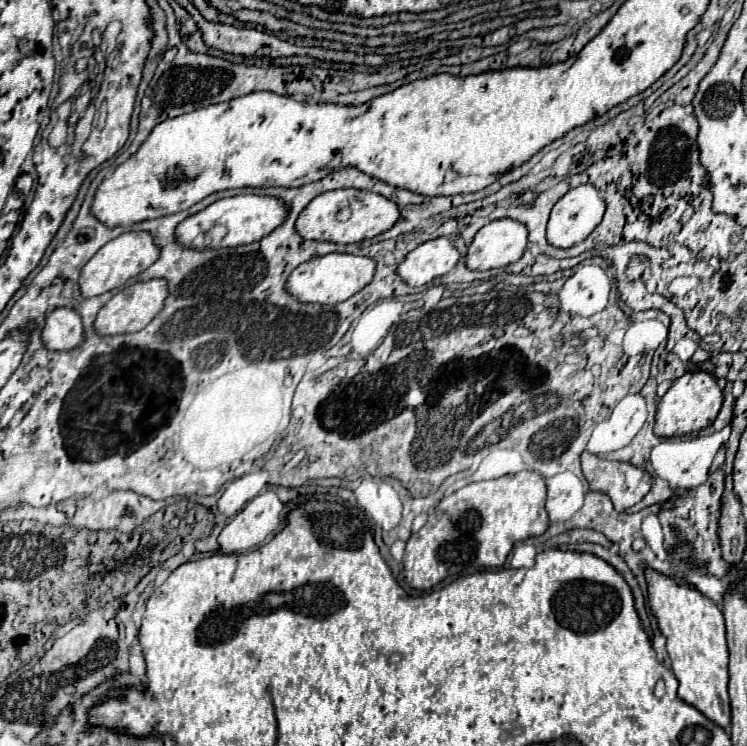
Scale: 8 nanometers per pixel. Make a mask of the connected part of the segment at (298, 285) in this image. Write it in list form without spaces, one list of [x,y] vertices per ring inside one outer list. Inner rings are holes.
[[[329,253],[323,257],[313,257],[291,273],[287,289],[303,303],[321,303],[321,305],[341,303],[351,295],[359,293],[365,285],[369,285],[369,281],[375,275],[375,265],[377,263],[373,257],[351,255],[351,253]]]

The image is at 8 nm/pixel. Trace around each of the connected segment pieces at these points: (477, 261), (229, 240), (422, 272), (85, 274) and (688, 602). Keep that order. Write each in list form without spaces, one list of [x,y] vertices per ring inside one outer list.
[[[497,219],[479,229],[467,249],[467,267],[473,271],[501,269],[517,263],[529,241],[529,231],[515,219]]]
[[[235,195],[229,199],[219,199],[213,205],[209,205],[207,209],[187,217],[183,223],[179,223],[177,227],[177,241],[185,247],[191,247],[195,237],[201,233],[207,233],[213,225],[221,223],[227,227],[227,235],[221,241],[221,247],[237,247],[237,245],[247,245],[253,241],[261,241],[263,237],[267,237],[273,229],[277,229],[285,217],[289,215],[289,207],[285,205],[285,201],[271,197],[271,195]]]
[[[451,237],[431,239],[421,243],[405,257],[405,261],[399,265],[399,275],[411,287],[423,287],[435,277],[449,273],[457,265],[461,255],[463,245],[459,239]]]
[[[145,231],[121,233],[119,237],[115,237],[107,245],[103,245],[91,257],[91,261],[83,267],[81,277],[79,277],[81,295],[93,297],[93,295],[111,291],[115,287],[121,287],[125,281],[137,277],[141,271],[145,271],[149,265],[153,265],[153,261],[157,261],[157,253],[161,253],[161,249],[157,249],[157,245],[153,245],[153,237],[149,237],[149,233],[145,233]]]
[[[645,571],[649,583],[649,605],[659,621],[661,633],[667,637],[667,653],[671,659],[671,669],[679,681],[679,697],[697,707],[707,719],[727,729],[731,725],[729,697],[727,697],[727,641],[725,641],[725,621],[717,605],[691,587],[681,587],[669,577]]]

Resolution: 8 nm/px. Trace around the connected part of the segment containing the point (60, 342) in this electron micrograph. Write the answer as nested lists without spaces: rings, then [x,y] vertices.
[[[55,309],[43,327],[43,343],[51,351],[71,351],[85,341],[85,329],[75,309]]]

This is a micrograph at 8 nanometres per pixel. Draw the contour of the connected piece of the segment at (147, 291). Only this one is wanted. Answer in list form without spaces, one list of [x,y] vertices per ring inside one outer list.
[[[157,277],[153,281],[139,281],[125,289],[121,289],[97,315],[95,329],[101,335],[117,335],[117,333],[135,333],[143,329],[165,305],[165,297],[169,297],[169,281],[165,277]]]

